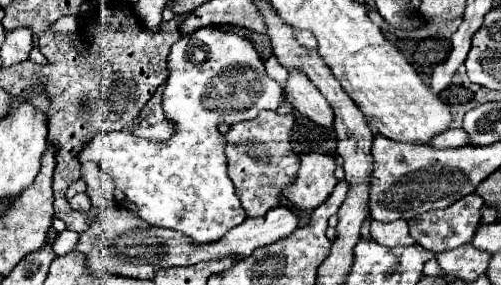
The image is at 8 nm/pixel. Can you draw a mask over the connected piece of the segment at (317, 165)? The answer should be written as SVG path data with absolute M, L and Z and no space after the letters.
M307 153L299 159L299 171L293 183L285 185L283 197L293 205L297 213L313 213L327 201L337 185L335 161L331 159L331 155L321 153Z

